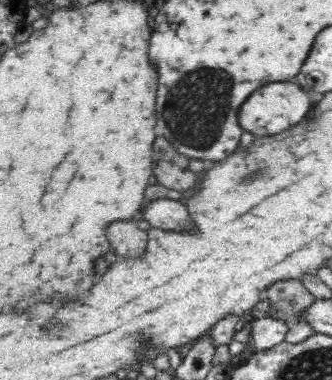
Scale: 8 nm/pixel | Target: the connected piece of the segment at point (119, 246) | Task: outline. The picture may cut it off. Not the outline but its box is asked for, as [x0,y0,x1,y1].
[107,221,147,259]

